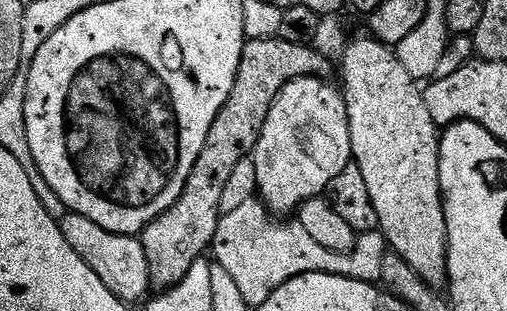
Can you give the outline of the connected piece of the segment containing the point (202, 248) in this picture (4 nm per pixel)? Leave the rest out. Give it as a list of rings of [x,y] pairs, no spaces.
[[[281,38],[247,39],[243,44],[241,65],[233,81],[233,89],[213,125],[209,137],[195,162],[193,173],[181,193],[181,197],[161,217],[154,219],[141,233],[145,257],[156,288],[175,287],[189,272],[193,263],[208,254],[219,224],[221,193],[237,161],[248,158],[254,152],[261,129],[273,109],[273,101],[295,79],[307,75],[330,76],[331,63],[311,45],[293,45],[293,41]]]

